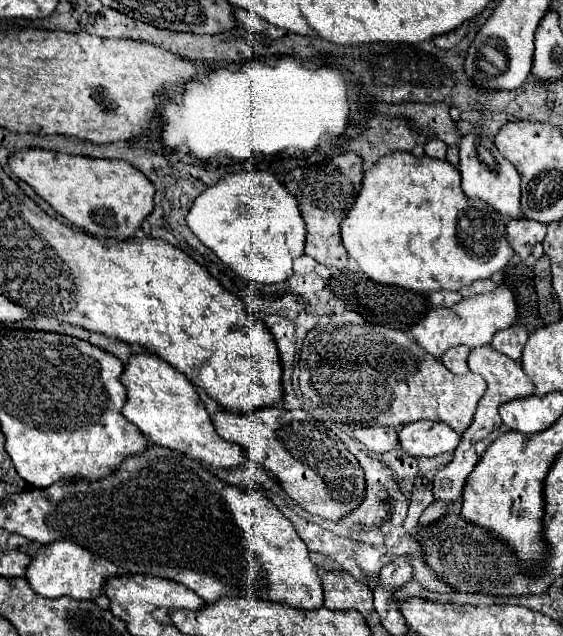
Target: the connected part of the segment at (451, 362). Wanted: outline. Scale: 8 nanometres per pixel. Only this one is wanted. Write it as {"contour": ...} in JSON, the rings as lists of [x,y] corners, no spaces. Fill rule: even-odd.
{"contour":[[[450,348],[440,360],[442,364],[452,372],[452,374],[458,374],[458,376],[464,376],[470,372],[468,368],[468,354],[470,354],[470,348]]]}

